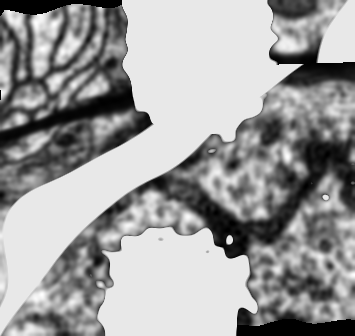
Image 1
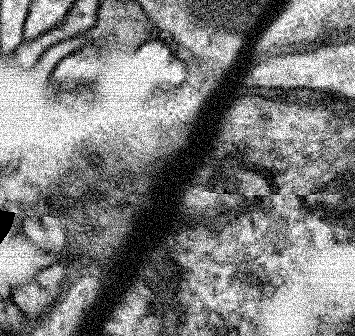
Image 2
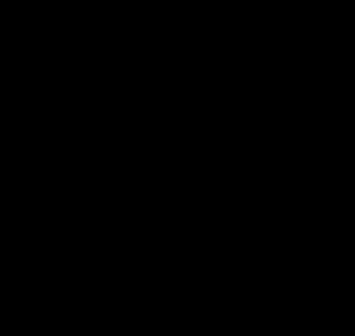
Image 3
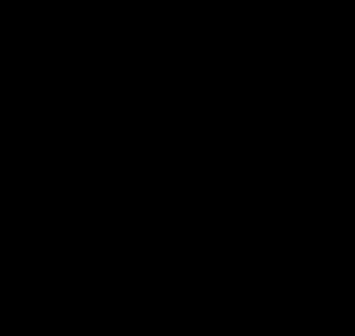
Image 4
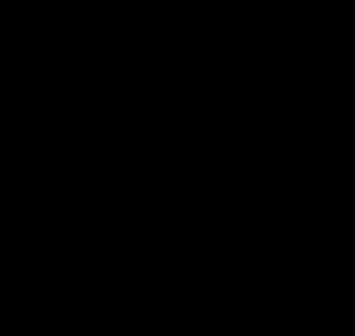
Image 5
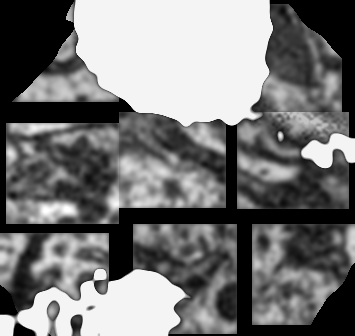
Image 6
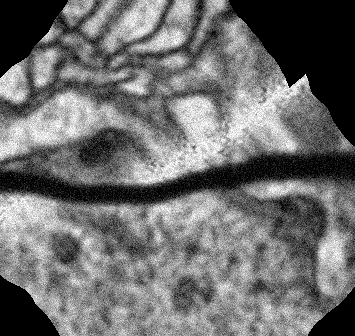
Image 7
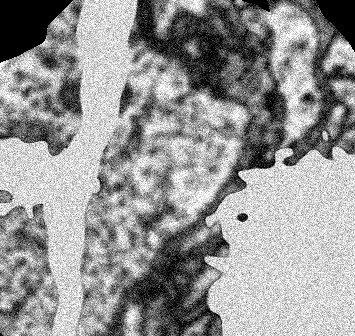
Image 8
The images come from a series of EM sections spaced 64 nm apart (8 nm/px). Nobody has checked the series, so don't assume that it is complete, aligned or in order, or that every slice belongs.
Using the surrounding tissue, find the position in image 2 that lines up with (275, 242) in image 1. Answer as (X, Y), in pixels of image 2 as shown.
(227, 246)

